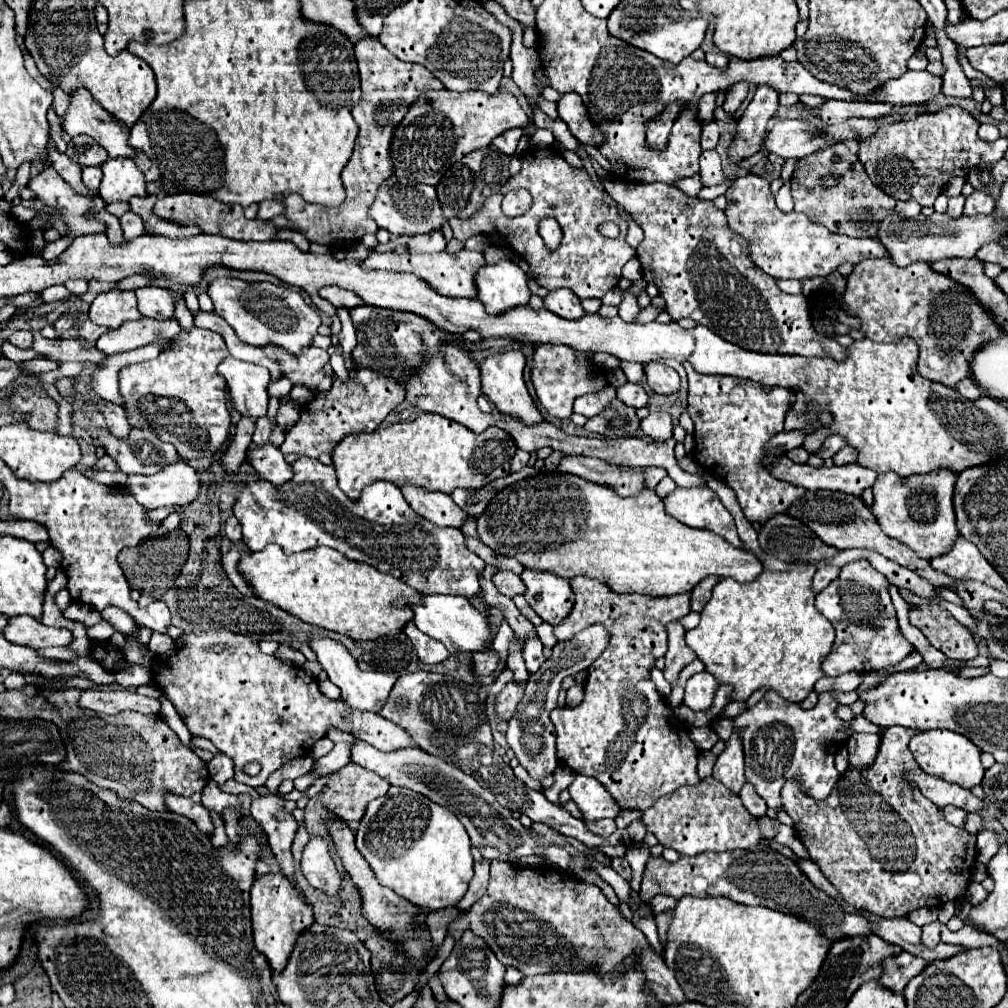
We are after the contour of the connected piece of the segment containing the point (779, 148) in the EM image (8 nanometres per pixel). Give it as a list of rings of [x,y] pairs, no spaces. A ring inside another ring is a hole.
[[[779,119],[775,127],[765,135],[763,147],[783,159],[801,159],[805,155],[811,155],[811,151],[823,149],[823,143],[819,143],[815,131],[811,131],[811,127],[803,127],[801,121]]]

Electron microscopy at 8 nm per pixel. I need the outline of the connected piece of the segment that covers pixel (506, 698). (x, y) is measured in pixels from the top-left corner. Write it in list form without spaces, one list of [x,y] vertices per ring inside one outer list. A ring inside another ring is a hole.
[[[511,681],[511,683],[507,683],[507,687],[497,695],[497,715],[499,715],[501,719],[505,719],[505,721],[511,719],[511,715],[515,713],[517,703],[519,703],[521,697],[523,697],[525,685],[527,685],[527,683]]]

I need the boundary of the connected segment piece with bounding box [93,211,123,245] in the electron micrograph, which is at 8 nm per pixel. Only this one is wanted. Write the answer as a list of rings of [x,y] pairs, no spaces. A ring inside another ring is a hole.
[[[95,211],[93,217],[105,225],[105,235],[107,235],[107,239],[111,243],[115,243],[115,245],[121,245],[123,243],[123,231],[119,227],[119,219],[117,217],[109,215],[107,211]]]

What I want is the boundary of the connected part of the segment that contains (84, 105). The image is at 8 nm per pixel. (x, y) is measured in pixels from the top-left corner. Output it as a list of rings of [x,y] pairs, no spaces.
[[[77,89],[71,93],[71,103],[61,117],[61,127],[71,137],[87,133],[107,149],[109,157],[133,157],[133,147],[127,145],[129,129],[123,129],[117,119],[113,119],[87,89]]]

